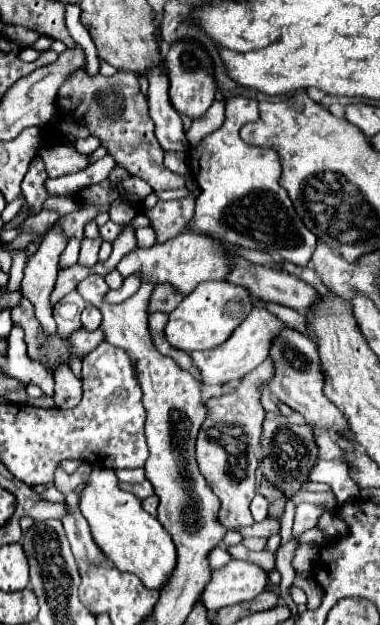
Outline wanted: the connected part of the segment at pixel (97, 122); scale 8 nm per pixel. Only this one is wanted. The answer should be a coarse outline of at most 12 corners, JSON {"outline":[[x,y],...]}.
{"outline":[[76,71],[58,93],[120,171],[154,191],[186,187],[162,163],[132,71]]}

